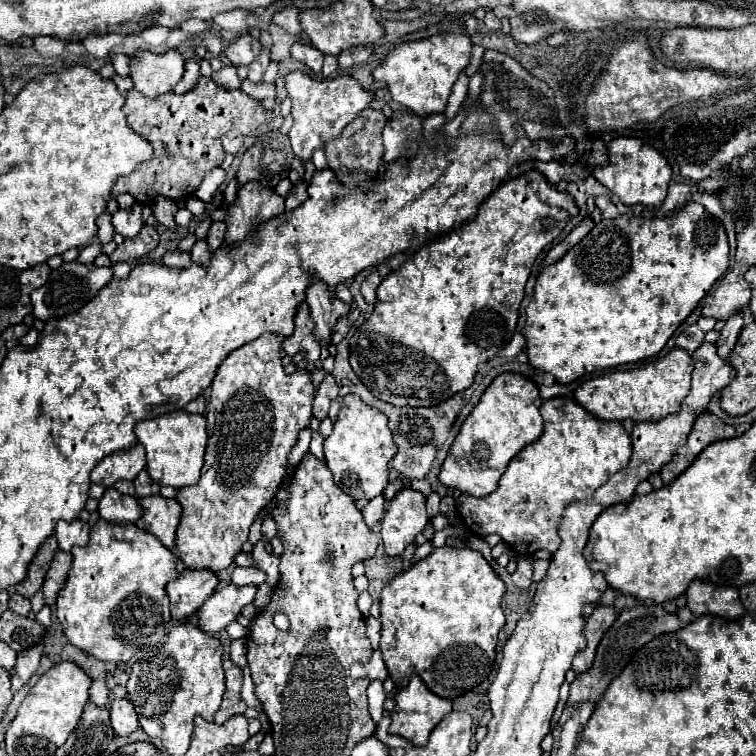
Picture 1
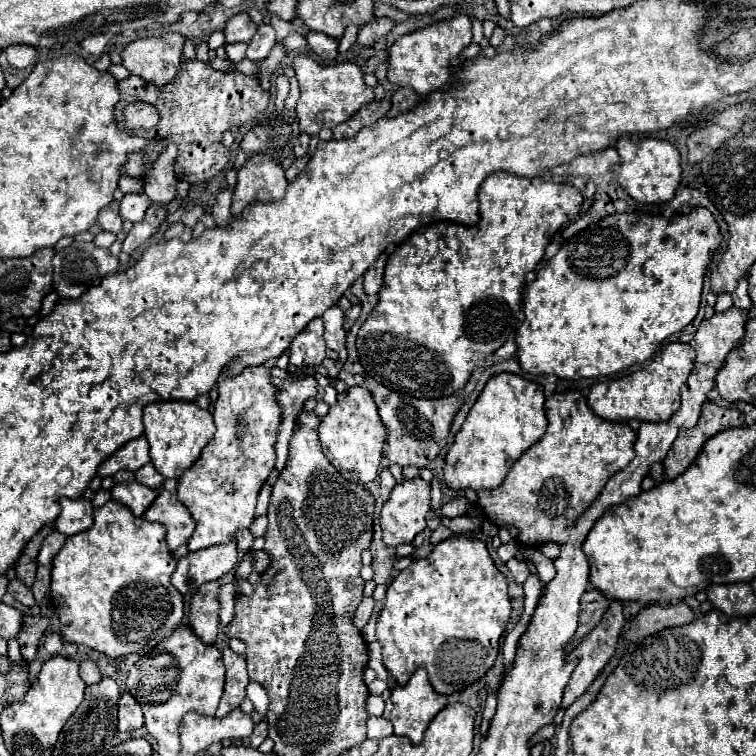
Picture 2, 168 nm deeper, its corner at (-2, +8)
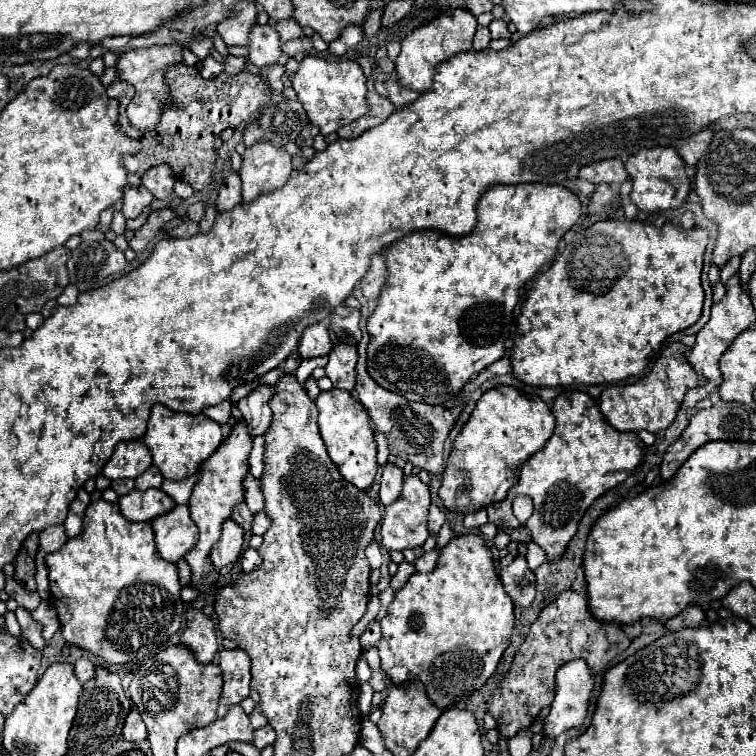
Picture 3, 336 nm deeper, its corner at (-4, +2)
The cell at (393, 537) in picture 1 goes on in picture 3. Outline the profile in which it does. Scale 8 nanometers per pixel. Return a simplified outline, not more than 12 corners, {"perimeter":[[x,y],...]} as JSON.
{"perimeter":[[408,476],[380,526],[388,550],[428,538],[430,490]]}

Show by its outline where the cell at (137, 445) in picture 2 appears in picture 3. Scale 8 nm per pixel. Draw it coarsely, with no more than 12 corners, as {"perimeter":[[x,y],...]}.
{"perimeter":[[142,440],[120,442],[102,474],[136,478],[152,464]]}

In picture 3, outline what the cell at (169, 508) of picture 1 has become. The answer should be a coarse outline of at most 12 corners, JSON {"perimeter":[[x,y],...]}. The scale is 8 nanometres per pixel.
{"perimeter":[[188,506],[150,524],[156,548],[176,564],[198,542]]}

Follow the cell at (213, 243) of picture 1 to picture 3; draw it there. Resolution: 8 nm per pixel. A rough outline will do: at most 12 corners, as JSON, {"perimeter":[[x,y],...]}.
{"perimeter":[[230,174],[216,198],[222,214],[242,202],[240,178]]}

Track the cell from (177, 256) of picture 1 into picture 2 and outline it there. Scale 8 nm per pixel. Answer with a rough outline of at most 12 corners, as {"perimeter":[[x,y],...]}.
{"perimeter":[[182,222],[168,226],[164,240],[180,238],[188,242],[192,228]]}

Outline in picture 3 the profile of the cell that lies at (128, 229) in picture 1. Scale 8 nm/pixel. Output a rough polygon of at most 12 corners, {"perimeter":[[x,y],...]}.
{"perimeter":[[124,188],[122,214],[138,218],[154,196],[144,188]]}

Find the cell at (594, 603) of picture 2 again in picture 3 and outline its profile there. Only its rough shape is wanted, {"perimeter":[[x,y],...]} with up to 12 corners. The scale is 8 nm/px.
{"perimeter":[[584,592],[548,604],[488,700],[512,738],[552,704],[554,676],[628,648]]}

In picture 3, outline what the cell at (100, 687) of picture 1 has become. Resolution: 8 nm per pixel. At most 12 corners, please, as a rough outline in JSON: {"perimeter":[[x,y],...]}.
{"perimeter":[[78,658],[74,674],[84,684],[94,678],[96,666],[88,658]]}

